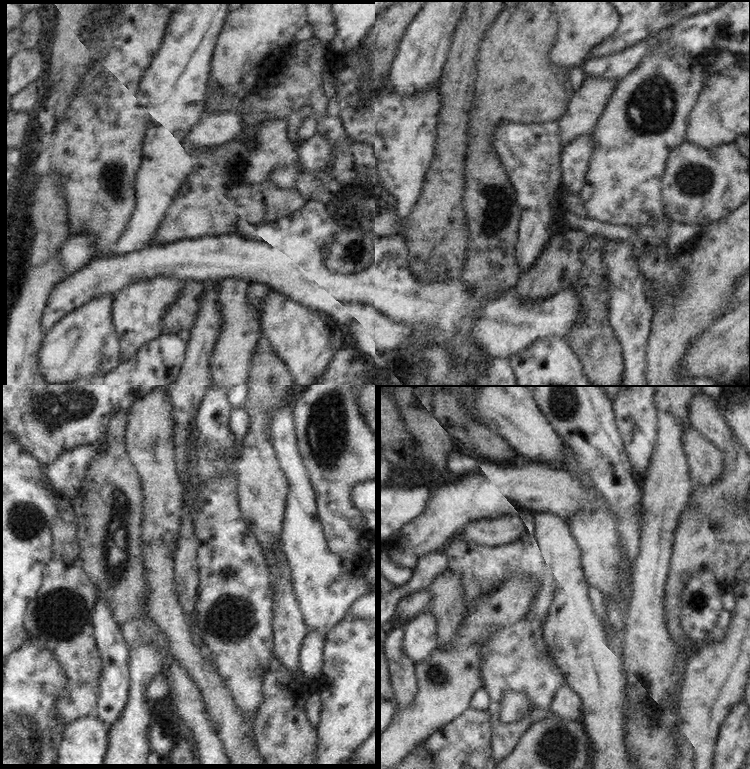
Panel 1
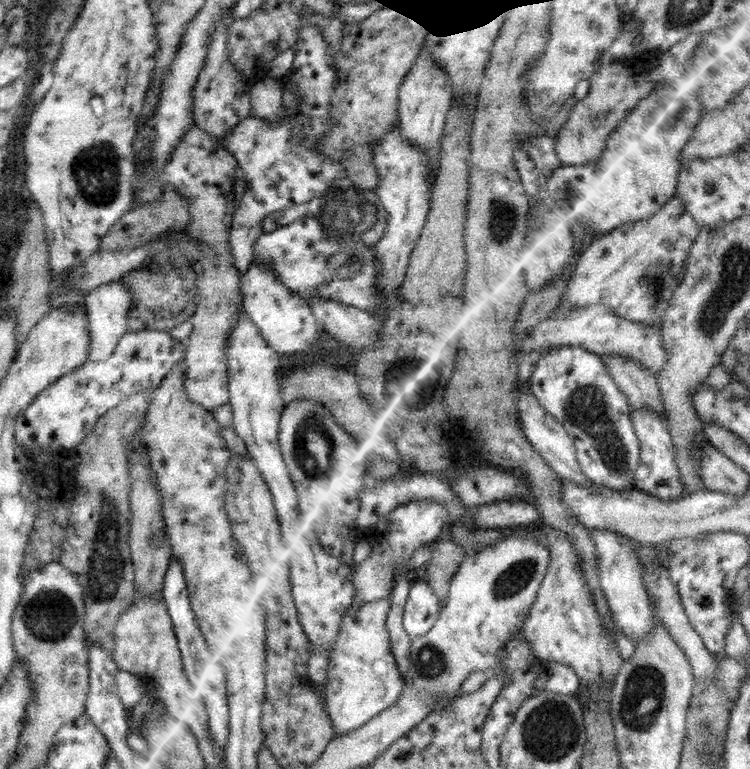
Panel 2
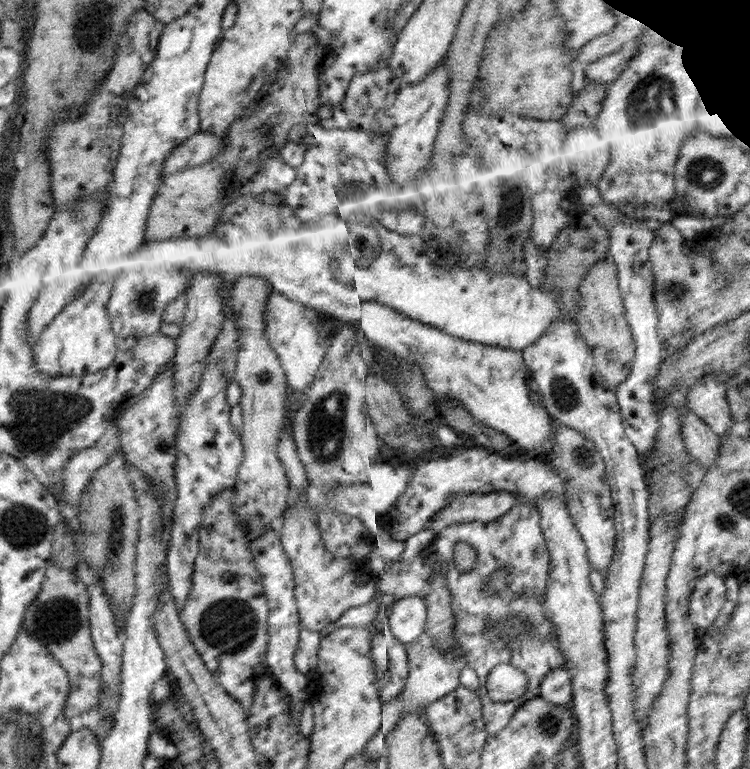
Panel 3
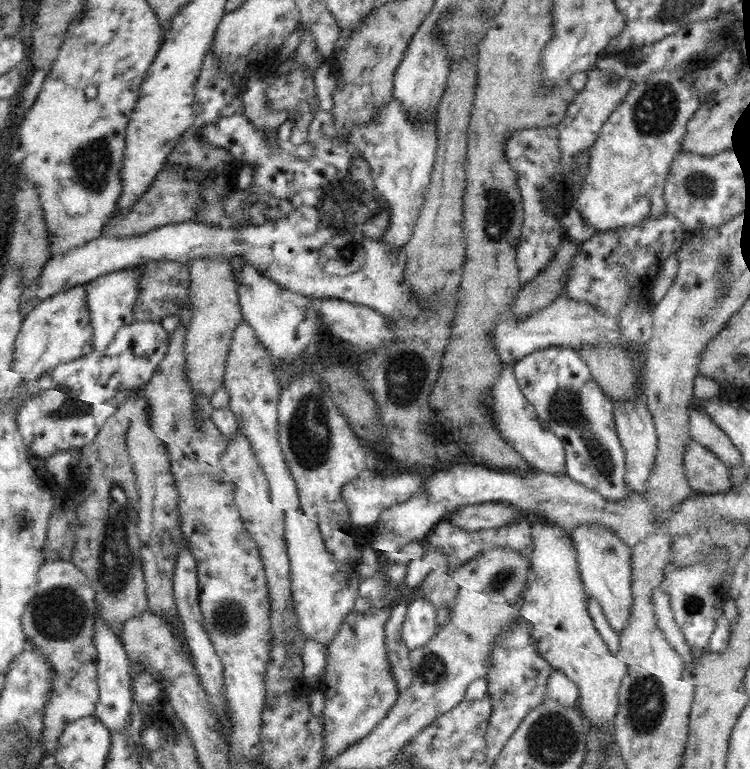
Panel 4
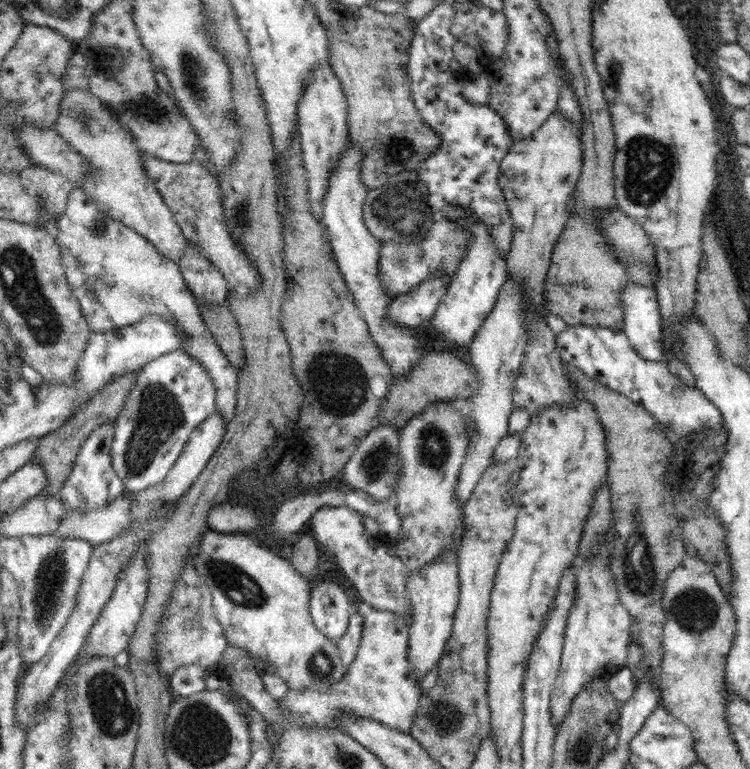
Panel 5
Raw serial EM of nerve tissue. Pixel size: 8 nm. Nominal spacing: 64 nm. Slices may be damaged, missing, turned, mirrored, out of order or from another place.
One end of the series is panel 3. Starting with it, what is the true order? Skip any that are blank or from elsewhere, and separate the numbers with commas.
3, 1, 4, 2, 5

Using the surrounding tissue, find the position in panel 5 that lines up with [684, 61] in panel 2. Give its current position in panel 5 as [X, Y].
[62, 56]

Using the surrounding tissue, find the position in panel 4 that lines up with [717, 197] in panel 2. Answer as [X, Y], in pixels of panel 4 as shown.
[706, 199]

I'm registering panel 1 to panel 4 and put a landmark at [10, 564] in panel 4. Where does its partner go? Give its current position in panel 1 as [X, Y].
[13, 564]

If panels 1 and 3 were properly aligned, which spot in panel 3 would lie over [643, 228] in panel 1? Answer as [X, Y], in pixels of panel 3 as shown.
[657, 223]

